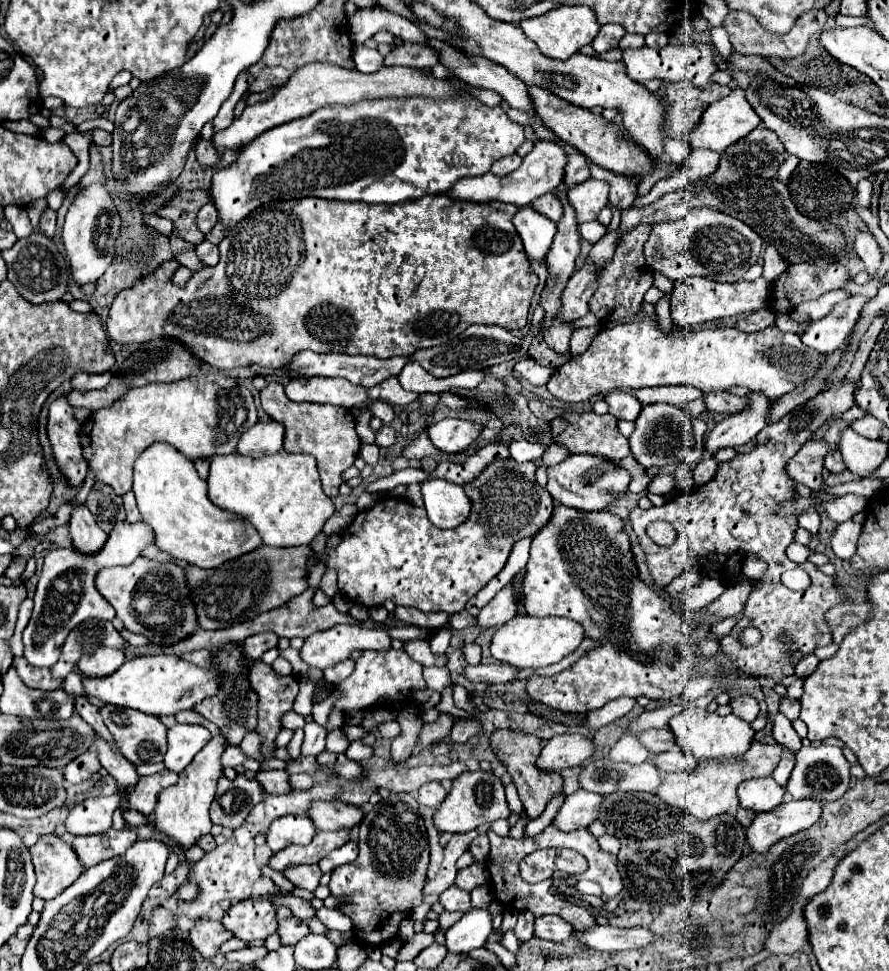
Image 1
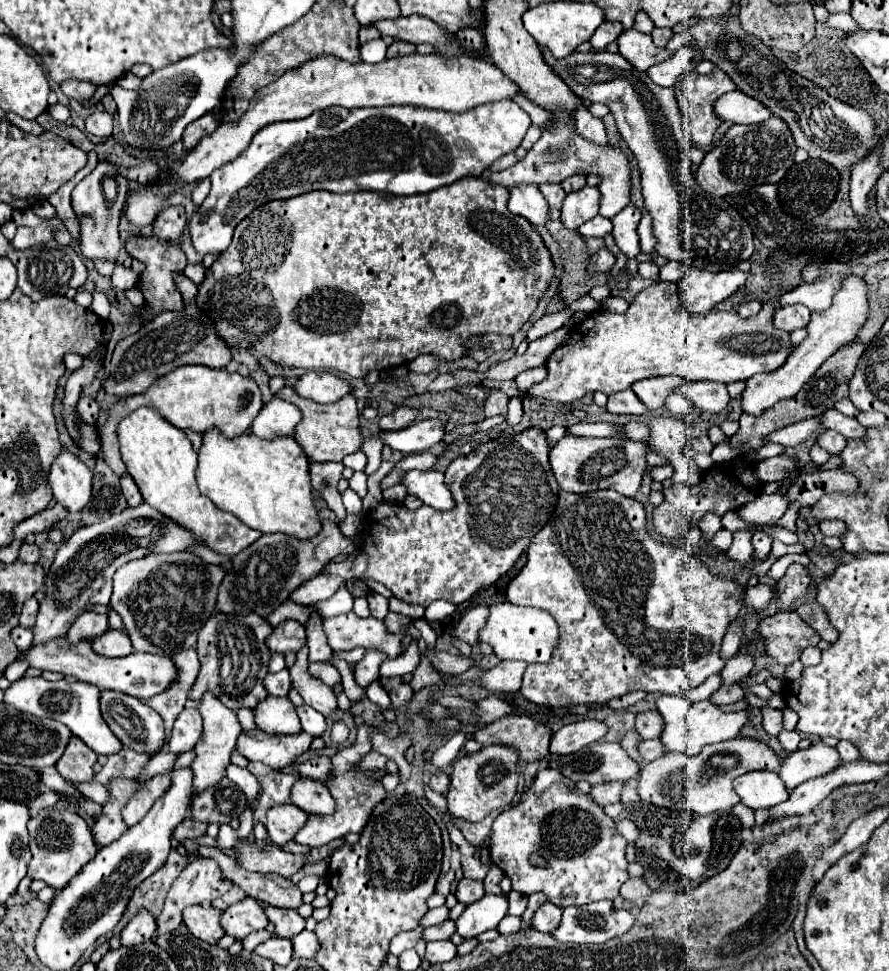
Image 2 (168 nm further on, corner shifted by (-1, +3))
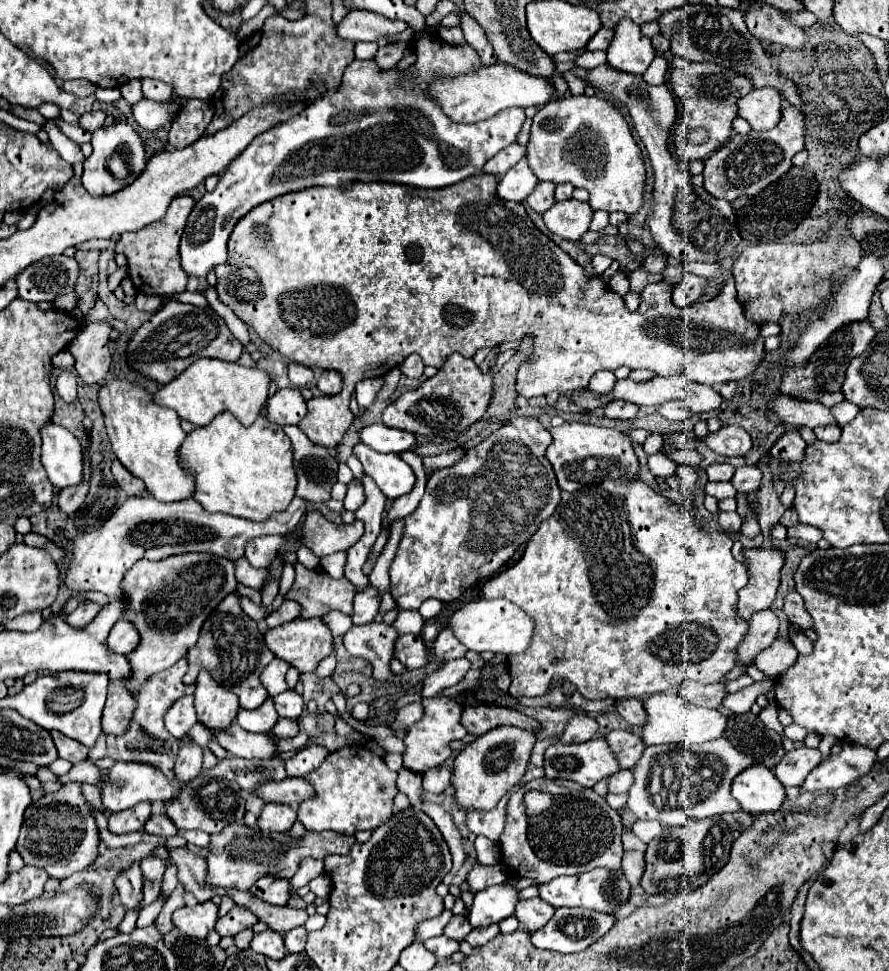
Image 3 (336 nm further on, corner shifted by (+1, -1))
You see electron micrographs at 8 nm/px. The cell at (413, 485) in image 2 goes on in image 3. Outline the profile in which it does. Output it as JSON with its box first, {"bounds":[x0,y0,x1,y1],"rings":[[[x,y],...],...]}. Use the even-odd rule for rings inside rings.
{"bounds":[354,442,416,500],"rings":[[[360,442],[354,446],[354,456],[360,458],[364,472],[374,478],[378,488],[390,500],[408,494],[416,484],[412,468],[398,454],[380,454]]]}

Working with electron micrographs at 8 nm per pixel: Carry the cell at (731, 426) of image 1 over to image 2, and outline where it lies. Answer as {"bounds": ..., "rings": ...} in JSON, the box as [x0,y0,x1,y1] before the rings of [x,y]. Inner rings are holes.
{"bounds":[742,274,870,416],"rings":[[[856,274],[846,276],[840,290],[834,294],[830,308],[826,308],[824,312],[812,312],[810,322],[806,324],[808,332],[806,340],[802,340],[798,346],[792,348],[790,358],[786,358],[784,366],[780,366],[772,374],[756,374],[754,378],[746,380],[746,390],[742,392],[742,410],[758,416],[768,406],[774,406],[784,398],[792,398],[814,376],[818,366],[822,366],[822,362],[834,354],[834,350],[856,340],[856,334],[868,320],[868,310],[870,310],[868,282]]]}

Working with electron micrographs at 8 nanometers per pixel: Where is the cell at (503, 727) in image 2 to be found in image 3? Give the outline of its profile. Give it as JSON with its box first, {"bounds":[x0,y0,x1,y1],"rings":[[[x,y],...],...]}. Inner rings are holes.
{"bounds":[460,706,542,736],"rings":[[[466,706],[460,722],[472,736],[482,736],[498,726],[516,726],[522,730],[532,730],[534,734],[542,730],[538,720],[524,716],[518,710],[500,706]]]}

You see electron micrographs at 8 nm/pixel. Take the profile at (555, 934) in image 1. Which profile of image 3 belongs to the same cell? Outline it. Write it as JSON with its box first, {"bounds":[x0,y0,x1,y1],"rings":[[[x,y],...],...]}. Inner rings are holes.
{"bounds":[514,898,556,932],"rings":[[[530,898],[530,900],[518,902],[514,914],[526,930],[536,932],[536,930],[544,928],[544,924],[548,924],[554,910],[556,908],[548,906],[548,902],[540,902],[540,898]]]}

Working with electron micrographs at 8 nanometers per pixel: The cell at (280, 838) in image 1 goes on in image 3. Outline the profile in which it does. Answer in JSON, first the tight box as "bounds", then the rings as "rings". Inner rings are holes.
{"bounds":[258,804,296,832],"rings":[[[266,804],[260,818],[258,828],[264,832],[288,832],[296,822],[296,810],[286,804]]]}

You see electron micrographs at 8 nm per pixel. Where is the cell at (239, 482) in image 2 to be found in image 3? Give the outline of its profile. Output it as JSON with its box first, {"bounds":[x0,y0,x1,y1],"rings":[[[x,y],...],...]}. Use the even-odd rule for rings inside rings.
{"bounds":[180,414,298,522],"rings":[[[218,414],[208,426],[192,430],[180,448],[180,456],[184,458],[186,466],[196,474],[194,500],[200,502],[208,512],[248,518],[250,522],[264,522],[274,512],[284,512],[296,496],[298,480],[292,466],[292,454],[292,442],[288,442],[288,436],[280,426],[272,426],[264,416],[260,416],[252,426],[244,428],[230,414]]]}

